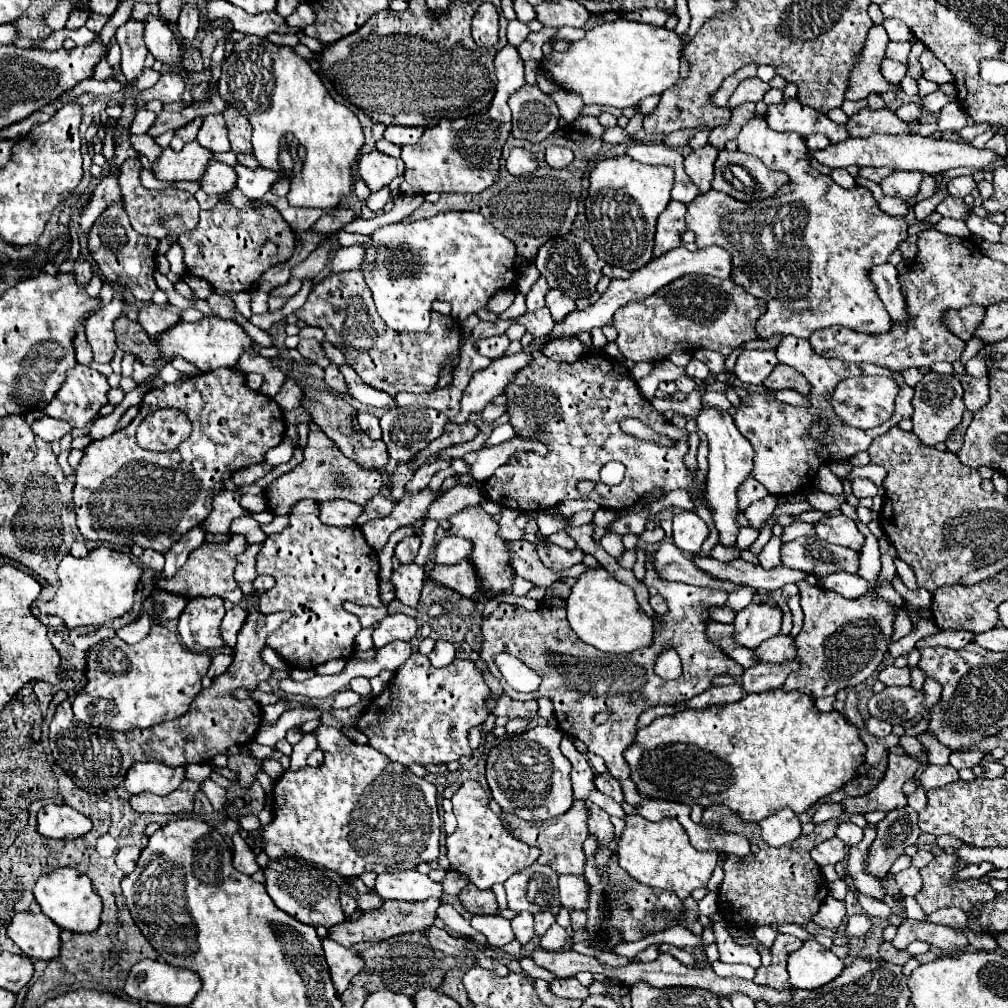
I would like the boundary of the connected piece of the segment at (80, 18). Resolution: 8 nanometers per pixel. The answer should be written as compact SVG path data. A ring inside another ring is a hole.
M74 7L72 13L70 13L70 19L68 19L66 27L68 29L80 29L80 27L84 27L88 15L90 15L90 9L86 9L86 7Z

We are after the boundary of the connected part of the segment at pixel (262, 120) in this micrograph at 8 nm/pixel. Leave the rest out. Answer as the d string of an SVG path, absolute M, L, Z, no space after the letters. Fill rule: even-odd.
M246 35L236 41L234 51L222 65L218 93L252 123L254 155L264 169L288 179L290 191L286 199L292 207L334 209L352 191L352 167L364 145L360 121L346 105L336 103L328 95L304 57L296 55L290 47L270 43L266 37ZM288 133L306 149L306 159L298 173L280 167L280 139Z

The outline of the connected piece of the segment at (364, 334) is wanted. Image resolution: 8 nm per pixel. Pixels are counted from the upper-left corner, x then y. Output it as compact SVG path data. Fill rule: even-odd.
M344 271L324 277L312 287L306 303L294 311L294 315L306 325L320 327L326 333L324 341L344 353L346 363L356 369L366 385L390 395L402 391L432 391L438 383L444 361L456 353L460 343L460 325L454 323L450 315L440 315L436 311L432 311L432 323L426 333L400 335L392 331L376 311L362 271Z

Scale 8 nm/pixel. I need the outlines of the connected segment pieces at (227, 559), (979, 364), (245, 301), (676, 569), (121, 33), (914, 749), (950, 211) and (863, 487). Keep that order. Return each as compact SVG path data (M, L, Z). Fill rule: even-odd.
M232 535L228 543L216 545L216 543L202 543L196 551L190 553L186 565L172 577L172 579L156 579L156 585L168 593L187 597L222 597L230 601L240 599L240 587L234 581L234 567L236 567L236 557L246 549L246 539L244 535Z
M974 355L968 363L966 363L966 373L970 373L970 375L974 375L974 377L982 377L982 375L986 375L986 357L982 357L982 355Z
M242 291L242 293L230 293L230 299L234 301L234 305L236 305L236 309L248 319L252 313L250 313L250 295L246 293L246 291Z
M662 543L654 555L654 565L660 577L668 581L682 581L696 587L720 589L726 593L736 591L740 585L732 585L732 581L716 581L716 577L708 577L702 569L696 569L692 561L672 543Z
M130 17L122 27L118 27L116 41L122 49L120 69L126 81L132 83L136 77L140 77L144 69L144 59L148 55L148 49L144 45L144 23Z
M902 735L900 737L900 743L898 743L908 755L914 755L914 757L918 757L920 761L924 761L926 759L926 753L924 753L924 745L916 739L916 737L906 737L906 735Z
M948 195L938 207L936 211L942 215L942 217L952 217L952 219L964 219L966 213L968 213L968 205L962 201L962 199L956 199L952 195Z
M854 479L852 481L852 493L862 499L862 497L876 497L878 487L870 479Z

